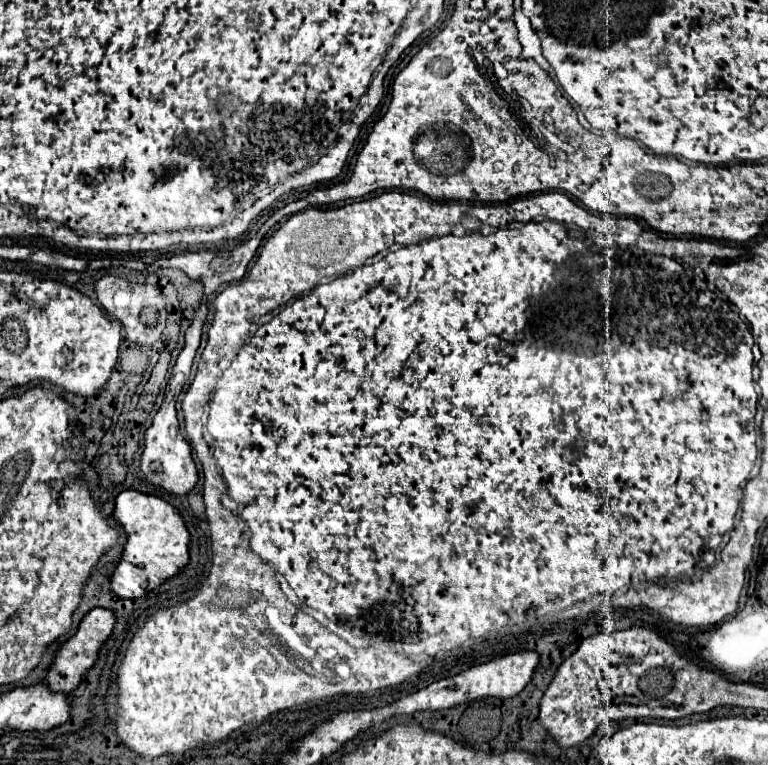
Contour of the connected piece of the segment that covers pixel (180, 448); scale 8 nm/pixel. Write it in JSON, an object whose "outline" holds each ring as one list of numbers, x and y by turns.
{"outline":[[202,303,200,309,194,315,194,321,192,321,190,329,186,331,186,345,180,351,180,355,176,359,176,365,172,369,172,377,170,377,166,393,164,393,164,403,162,403,160,411,156,413,152,427,146,431,146,447,144,447,144,453,142,453,142,473,146,475,146,479,150,483,158,485,158,487,164,487,170,493,176,493,176,495,188,493,198,483,198,469,196,469,196,463,192,459,190,443,180,433,180,423,178,423,178,413,176,413,176,399,178,399,180,391,184,389,184,385,190,377,190,367,192,367,194,355,200,347,202,327,206,323,206,315,208,315,208,305]]}

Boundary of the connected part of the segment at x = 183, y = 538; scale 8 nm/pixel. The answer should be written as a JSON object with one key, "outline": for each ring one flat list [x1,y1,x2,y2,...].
{"outline":[[122,491,116,497,116,519,128,535,122,561,112,575,112,591,122,599,138,599,160,587,166,579,180,575,190,563,190,533,178,509,156,495]]}

